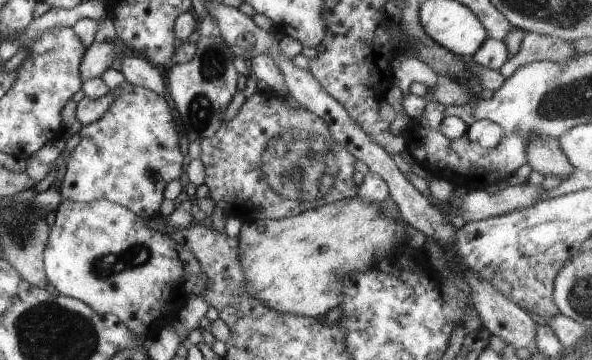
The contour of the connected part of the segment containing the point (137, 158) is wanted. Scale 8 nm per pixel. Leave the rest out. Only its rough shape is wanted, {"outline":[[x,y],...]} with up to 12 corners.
{"outline":[[117,67],[59,199],[144,220],[185,158],[164,96]]}

